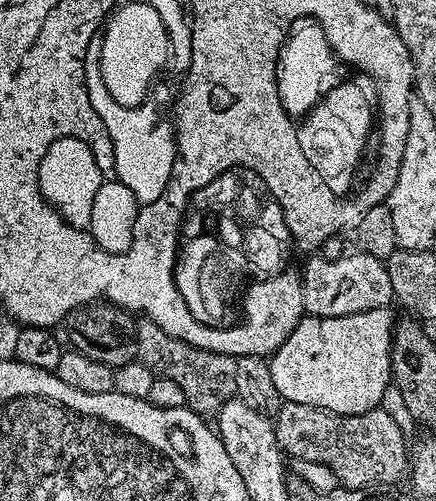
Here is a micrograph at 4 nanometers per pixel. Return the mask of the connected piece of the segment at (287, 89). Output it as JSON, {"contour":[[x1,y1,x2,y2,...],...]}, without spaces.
{"contour":[[296,17,289,26,288,36,279,52,276,64,276,86,280,102,293,119,303,119,332,88,343,80,342,62,329,45,321,22,312,17]]}

